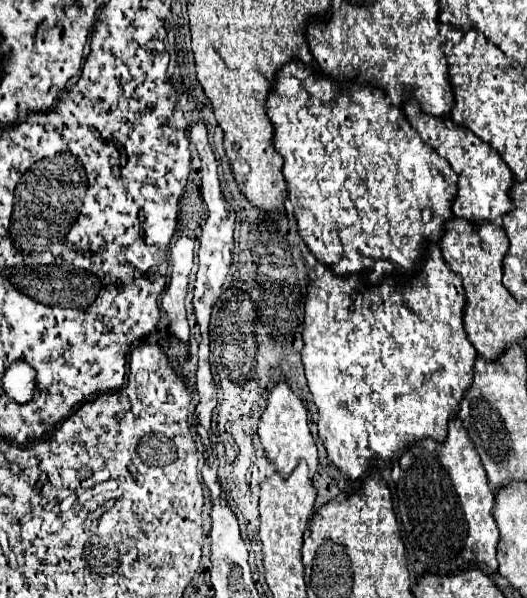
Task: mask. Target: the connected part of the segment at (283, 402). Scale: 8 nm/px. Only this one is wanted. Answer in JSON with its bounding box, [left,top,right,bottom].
[259,383,317,479]

